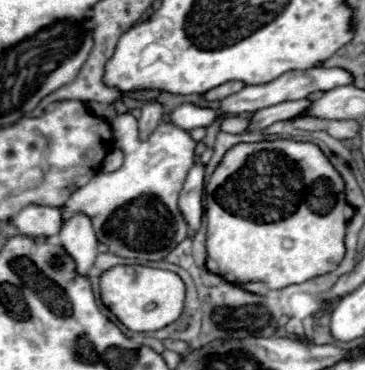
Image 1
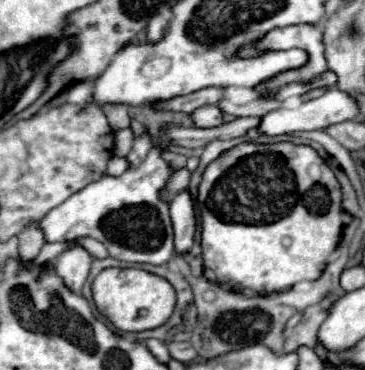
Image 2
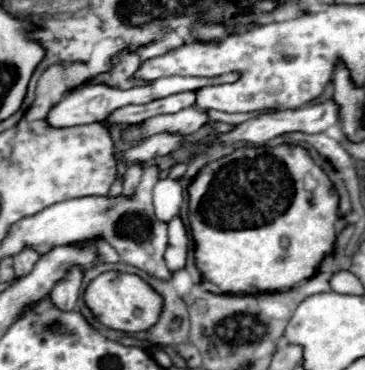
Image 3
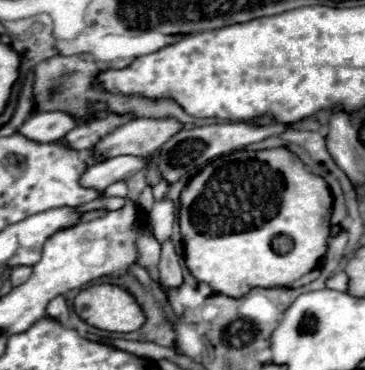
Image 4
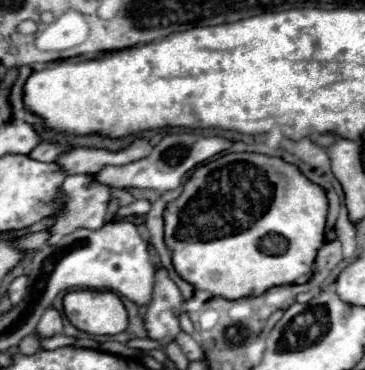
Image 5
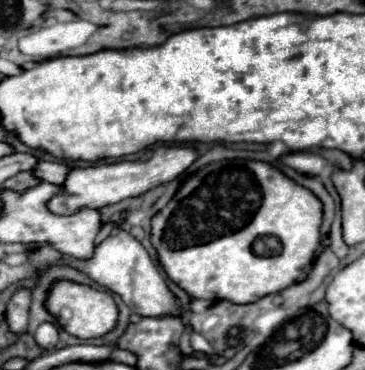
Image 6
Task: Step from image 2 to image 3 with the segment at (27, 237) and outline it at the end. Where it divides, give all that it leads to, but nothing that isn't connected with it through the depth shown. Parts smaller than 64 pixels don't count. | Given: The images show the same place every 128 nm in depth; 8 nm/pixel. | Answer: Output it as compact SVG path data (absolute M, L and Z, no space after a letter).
M24 248L22 252L18 252L14 256L14 272L16 272L16 276L18 278L26 276L34 268L34 264L38 262L38 258L40 258L40 254L34 252L32 248Z

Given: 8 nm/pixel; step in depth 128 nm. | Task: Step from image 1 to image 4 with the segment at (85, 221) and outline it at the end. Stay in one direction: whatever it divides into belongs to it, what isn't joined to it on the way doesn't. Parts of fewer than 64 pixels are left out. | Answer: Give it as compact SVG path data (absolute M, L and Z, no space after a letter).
M56 296L46 308L46 316L56 316L56 320L60 320L62 324L68 324L68 314L70 310L68 310L66 296Z

